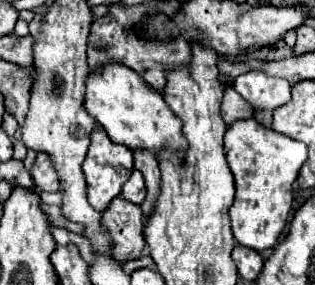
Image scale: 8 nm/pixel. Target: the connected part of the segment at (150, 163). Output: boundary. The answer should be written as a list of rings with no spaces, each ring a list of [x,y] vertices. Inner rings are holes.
[[[133,153],[133,159],[135,159],[135,169],[139,169],[145,177],[145,185],[147,185],[147,197],[141,205],[143,209],[143,215],[149,217],[153,213],[153,207],[155,207],[155,201],[157,201],[157,195],[159,195],[159,163],[157,163],[157,157],[153,153]]]

